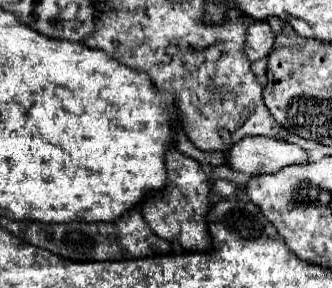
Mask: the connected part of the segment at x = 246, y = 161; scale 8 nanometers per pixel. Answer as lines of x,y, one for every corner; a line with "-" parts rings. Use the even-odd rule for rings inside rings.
245,136
227,152
225,166
243,174
273,174
289,164
307,162
305,150
295,144
265,136

